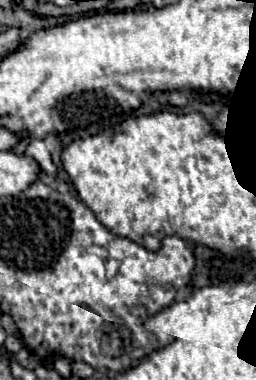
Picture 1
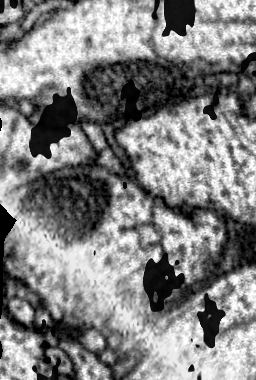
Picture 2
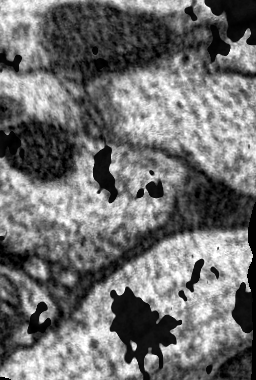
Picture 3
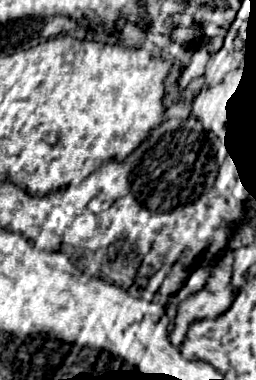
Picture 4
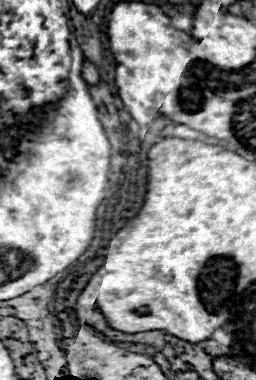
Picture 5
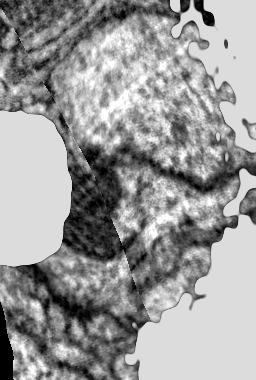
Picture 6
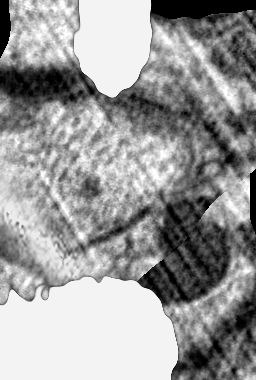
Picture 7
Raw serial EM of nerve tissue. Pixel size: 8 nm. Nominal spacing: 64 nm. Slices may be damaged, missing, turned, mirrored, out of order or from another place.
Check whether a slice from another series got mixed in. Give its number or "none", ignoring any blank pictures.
5

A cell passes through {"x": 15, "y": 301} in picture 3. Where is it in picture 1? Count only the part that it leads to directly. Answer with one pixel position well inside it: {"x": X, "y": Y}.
{"x": 24, "y": 377}

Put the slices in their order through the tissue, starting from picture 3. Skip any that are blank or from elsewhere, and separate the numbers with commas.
3, 2, 1, 7, 4, 6

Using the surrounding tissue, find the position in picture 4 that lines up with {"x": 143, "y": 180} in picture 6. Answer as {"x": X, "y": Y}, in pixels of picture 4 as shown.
{"x": 98, "y": 192}

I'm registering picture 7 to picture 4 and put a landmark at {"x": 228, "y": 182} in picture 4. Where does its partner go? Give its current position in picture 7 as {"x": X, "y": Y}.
{"x": 232, "y": 283}

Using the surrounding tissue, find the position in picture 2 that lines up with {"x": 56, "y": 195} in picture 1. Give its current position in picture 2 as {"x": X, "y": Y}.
{"x": 99, "y": 169}

